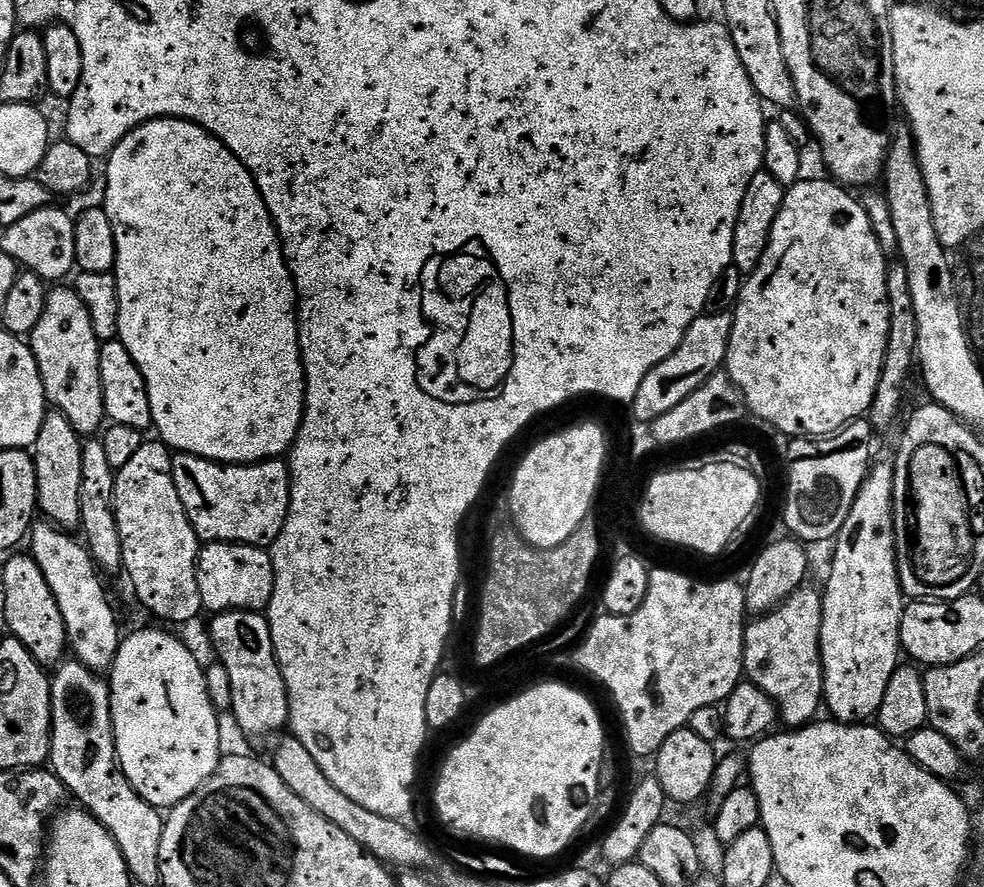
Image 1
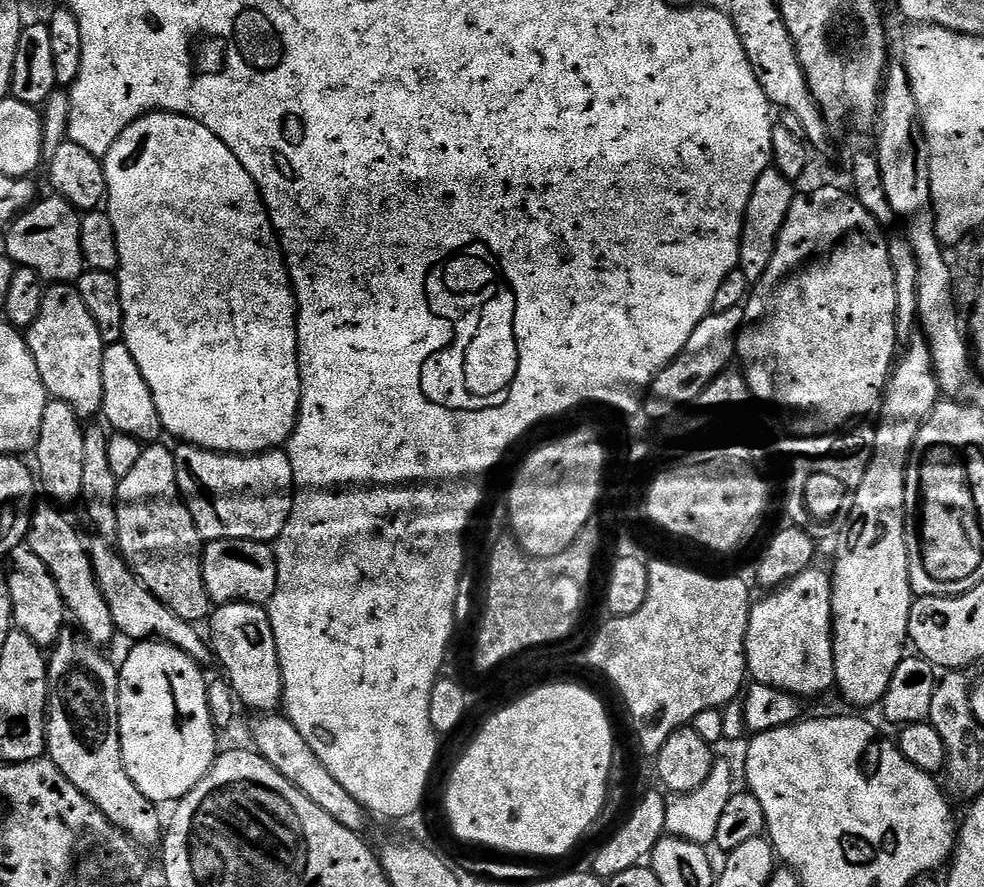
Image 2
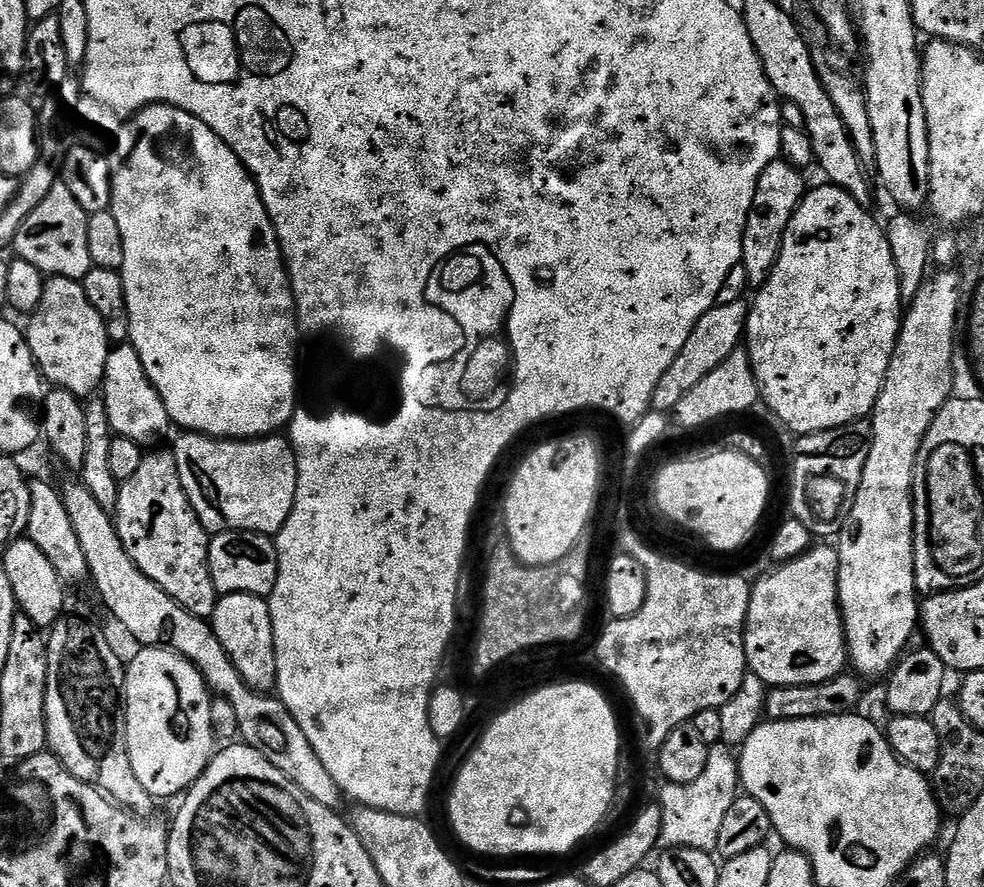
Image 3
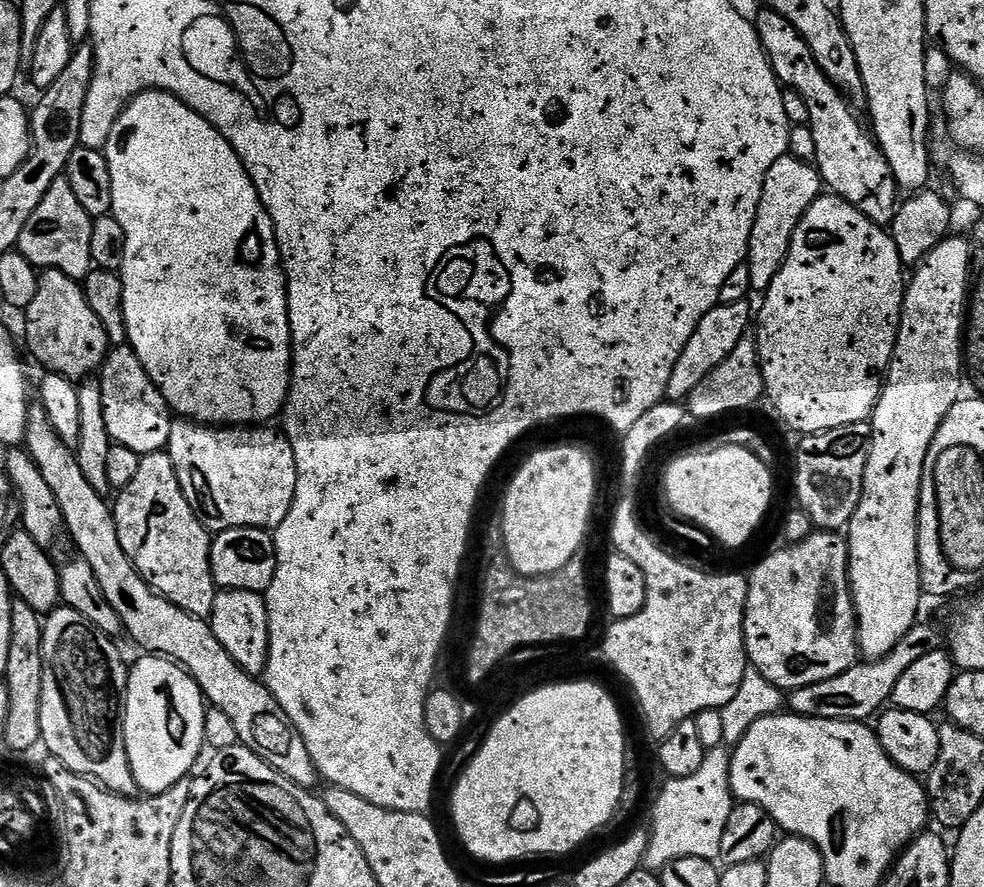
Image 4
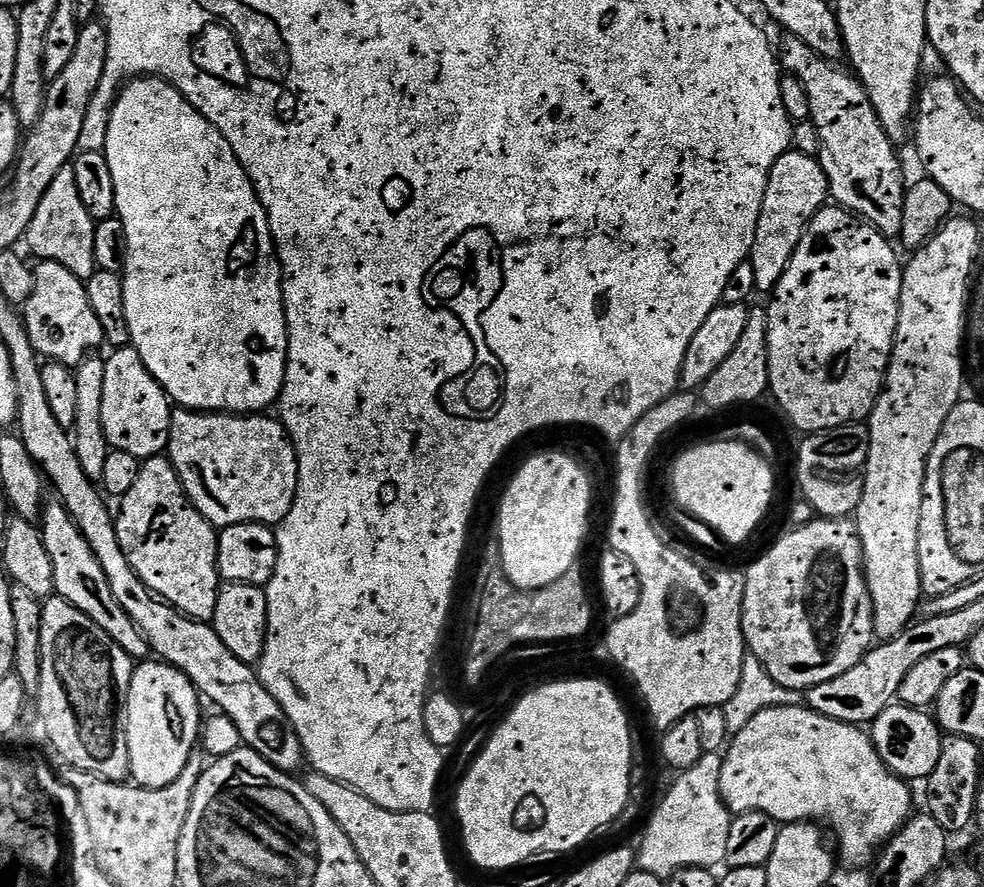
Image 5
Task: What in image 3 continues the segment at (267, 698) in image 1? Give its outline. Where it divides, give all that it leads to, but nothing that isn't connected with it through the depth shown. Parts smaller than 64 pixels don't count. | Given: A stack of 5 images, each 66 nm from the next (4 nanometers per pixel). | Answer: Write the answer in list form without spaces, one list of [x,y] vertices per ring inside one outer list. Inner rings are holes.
[[[254,594],[220,596],[210,623],[222,650],[226,650],[230,662],[236,667],[246,686],[261,694],[271,693],[276,687],[276,651],[274,626],[270,622],[267,599]]]

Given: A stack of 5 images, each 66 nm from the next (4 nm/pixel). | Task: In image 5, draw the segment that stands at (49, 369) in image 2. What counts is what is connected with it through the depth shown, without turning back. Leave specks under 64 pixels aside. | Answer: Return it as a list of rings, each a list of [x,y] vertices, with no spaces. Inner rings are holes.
[[[45,260],[34,268],[34,294],[22,306],[22,319],[30,334],[37,356],[53,364],[76,369],[83,360],[105,343],[102,322],[90,306],[85,281],[78,279],[66,266]]]

